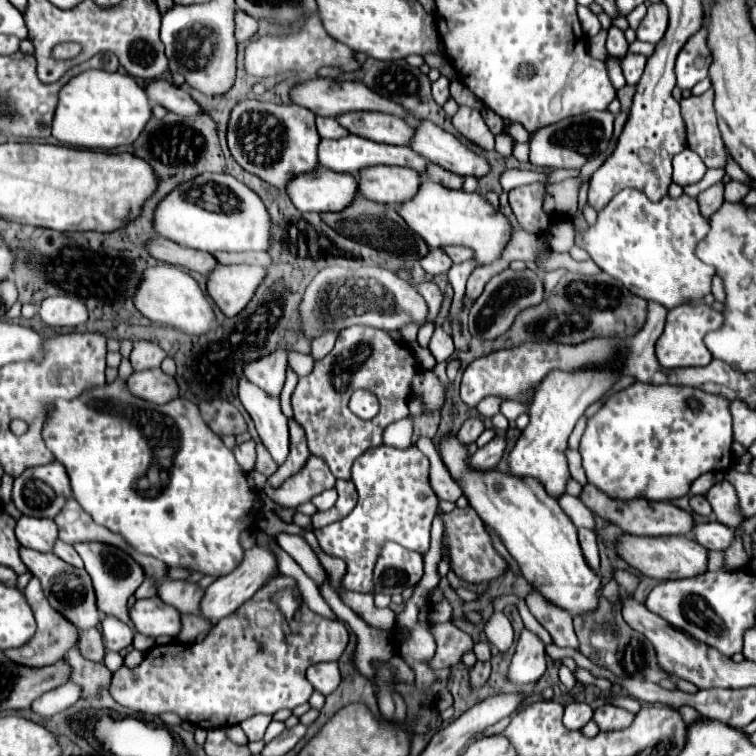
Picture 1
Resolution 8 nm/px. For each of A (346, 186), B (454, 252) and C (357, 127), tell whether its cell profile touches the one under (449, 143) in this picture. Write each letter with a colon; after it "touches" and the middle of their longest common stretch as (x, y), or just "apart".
A: apart
B: apart
C: touches (414, 135)

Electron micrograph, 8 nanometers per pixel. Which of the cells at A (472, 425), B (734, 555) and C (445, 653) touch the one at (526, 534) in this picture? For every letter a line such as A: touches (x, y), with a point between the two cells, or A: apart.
A: touches (460, 441)
B: apart
C: apart

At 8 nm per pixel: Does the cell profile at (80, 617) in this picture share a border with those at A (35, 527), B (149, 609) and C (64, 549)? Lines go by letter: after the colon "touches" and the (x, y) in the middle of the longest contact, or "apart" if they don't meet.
A: touches (36, 549)
B: apart
C: touches (66, 561)

